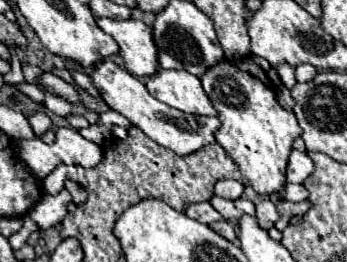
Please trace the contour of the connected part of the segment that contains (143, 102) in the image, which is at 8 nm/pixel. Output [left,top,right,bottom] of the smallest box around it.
[90,59,220,155]

